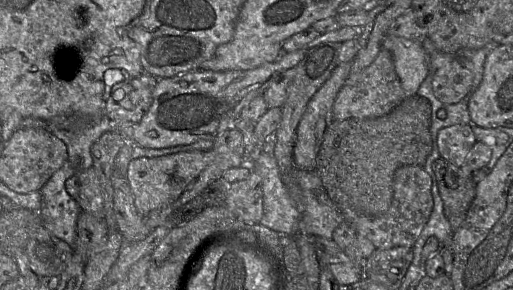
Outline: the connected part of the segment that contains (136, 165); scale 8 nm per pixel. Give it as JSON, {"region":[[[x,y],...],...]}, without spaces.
{"region":[[[211,149],[181,151],[158,157],[132,159],[125,178],[133,193],[137,211],[144,216],[163,205],[171,205],[172,201],[183,193],[204,168],[213,162],[216,155],[214,149]]]}

